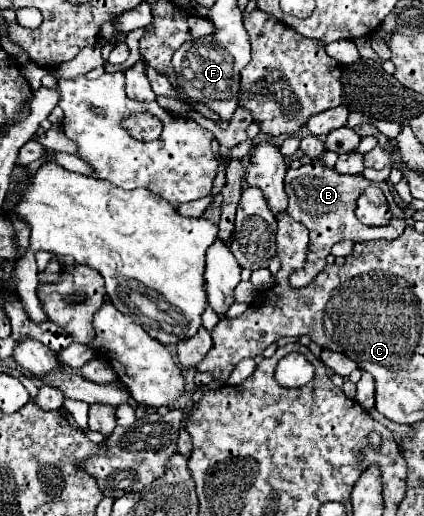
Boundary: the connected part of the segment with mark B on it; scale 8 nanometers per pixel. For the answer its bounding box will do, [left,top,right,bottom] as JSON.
[286,159,406,289]

